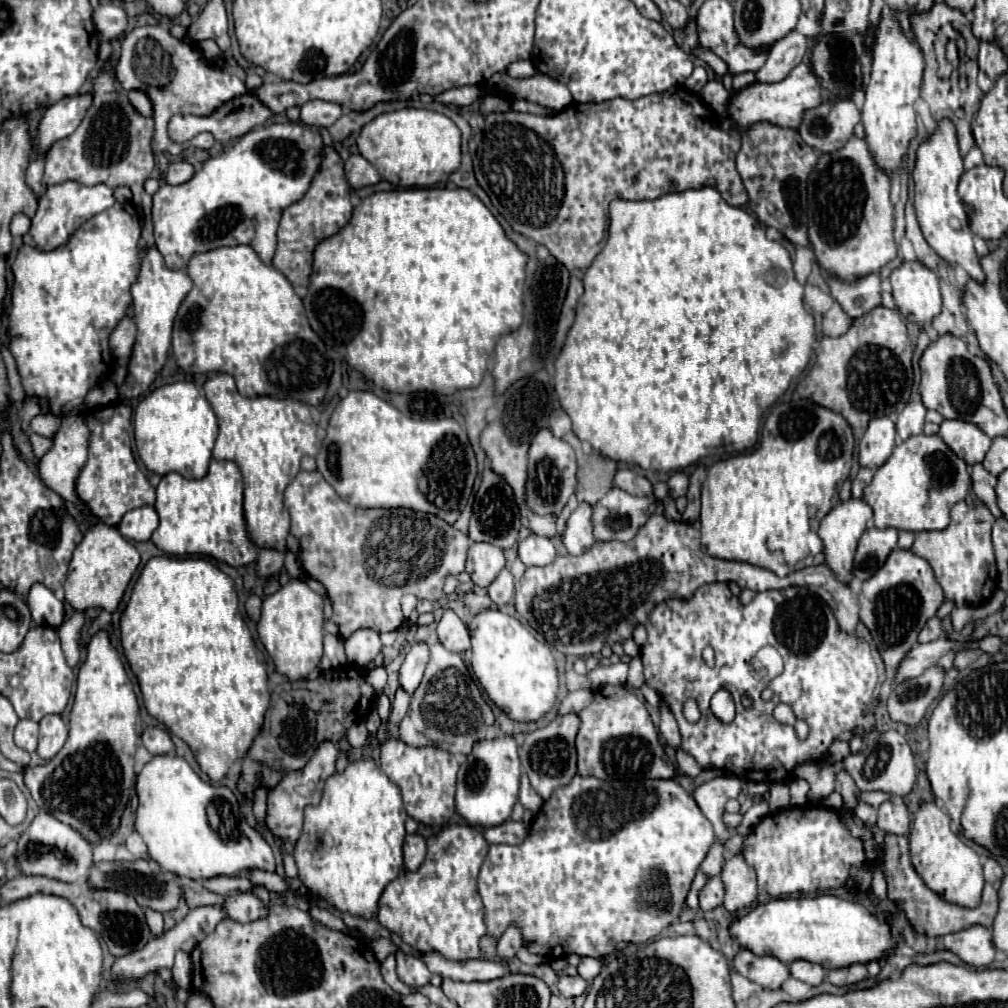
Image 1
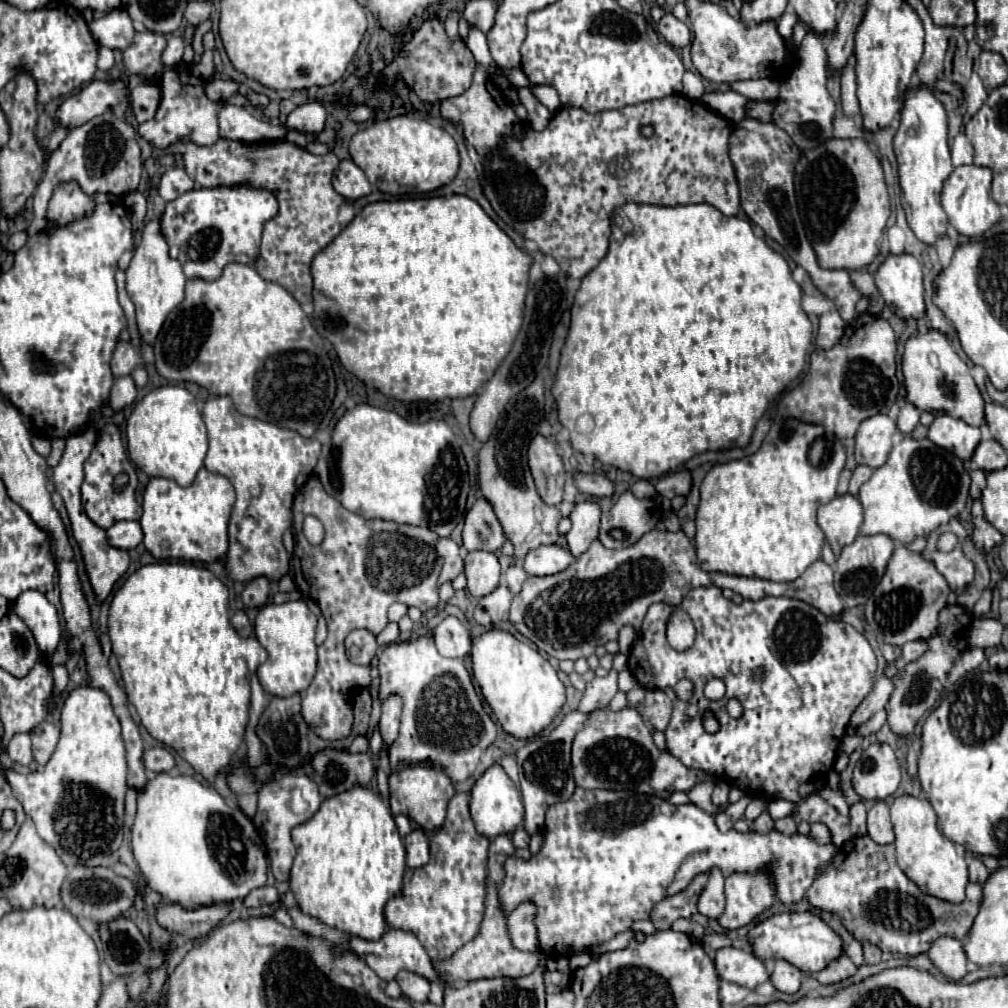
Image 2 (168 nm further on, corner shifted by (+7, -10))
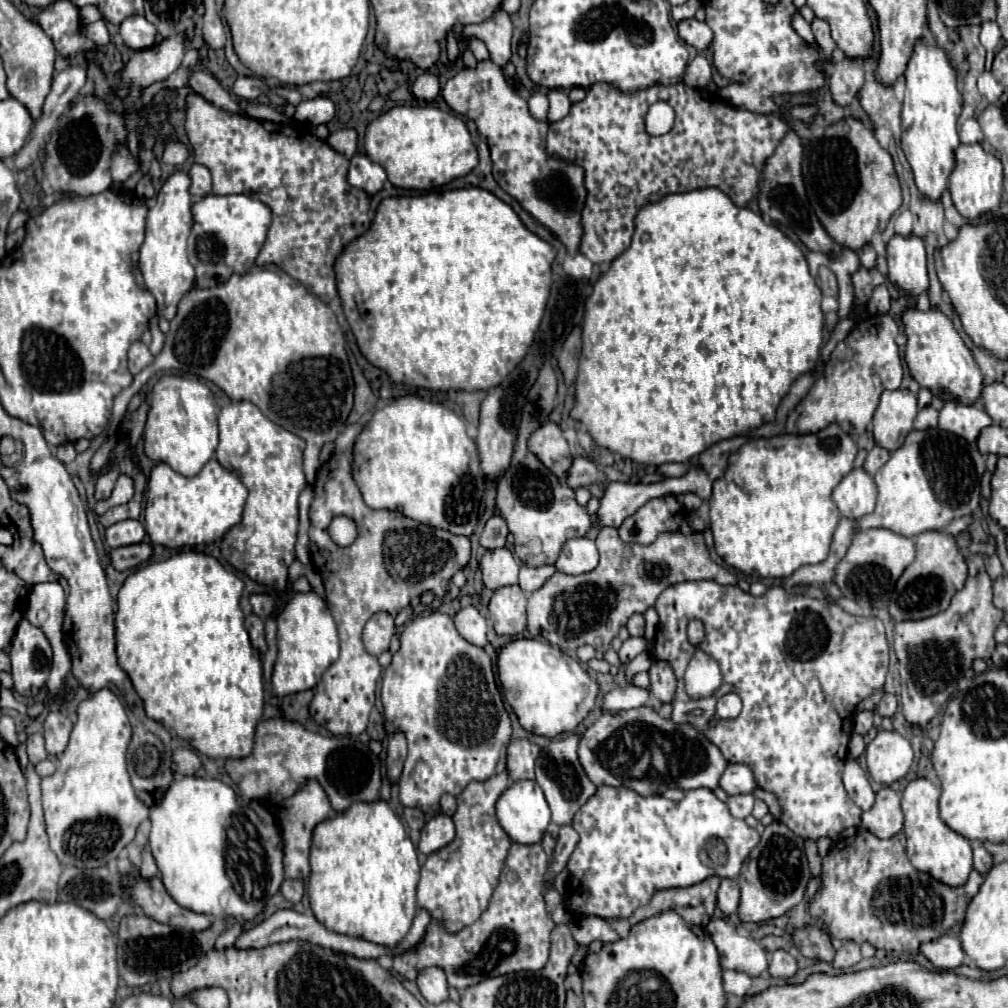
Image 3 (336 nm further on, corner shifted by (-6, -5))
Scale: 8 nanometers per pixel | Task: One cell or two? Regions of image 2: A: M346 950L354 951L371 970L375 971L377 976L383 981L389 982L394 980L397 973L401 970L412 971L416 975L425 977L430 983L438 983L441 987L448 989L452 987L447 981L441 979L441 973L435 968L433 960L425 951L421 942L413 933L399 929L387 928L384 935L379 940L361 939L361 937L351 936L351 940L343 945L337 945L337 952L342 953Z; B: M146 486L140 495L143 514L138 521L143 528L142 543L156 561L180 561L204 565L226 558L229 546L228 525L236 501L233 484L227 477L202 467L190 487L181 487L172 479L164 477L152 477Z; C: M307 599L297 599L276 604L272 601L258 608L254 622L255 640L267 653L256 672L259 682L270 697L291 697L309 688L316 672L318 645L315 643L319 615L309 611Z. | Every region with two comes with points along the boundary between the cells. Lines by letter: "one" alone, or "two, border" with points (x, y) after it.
A: one
B: one
C: one

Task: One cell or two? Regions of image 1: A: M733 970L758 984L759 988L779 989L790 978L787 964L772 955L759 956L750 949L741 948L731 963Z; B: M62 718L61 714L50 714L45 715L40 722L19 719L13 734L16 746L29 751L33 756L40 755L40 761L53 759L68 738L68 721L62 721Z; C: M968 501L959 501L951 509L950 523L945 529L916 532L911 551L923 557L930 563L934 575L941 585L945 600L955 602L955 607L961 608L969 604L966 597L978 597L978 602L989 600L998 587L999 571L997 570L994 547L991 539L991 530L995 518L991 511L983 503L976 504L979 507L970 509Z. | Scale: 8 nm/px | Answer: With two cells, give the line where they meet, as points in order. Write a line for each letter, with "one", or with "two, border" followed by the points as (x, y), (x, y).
A: one
B: two, border (39, 722), (38, 738), (36, 754)
C: one

